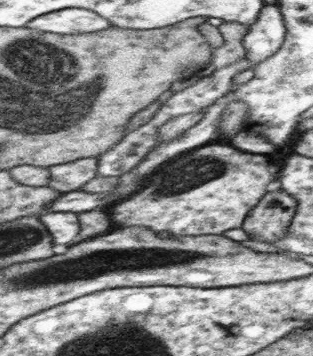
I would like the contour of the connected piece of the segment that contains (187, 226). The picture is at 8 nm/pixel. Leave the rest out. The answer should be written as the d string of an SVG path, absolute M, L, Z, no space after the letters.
M216 143L182 155L162 165L159 171L156 183L150 183L146 193L142 189L114 207L112 217L116 223L144 225L176 235L220 235L230 229L240 229L246 213L264 195L266 185L274 181L274 173L270 173L264 155L240 153L230 145Z

